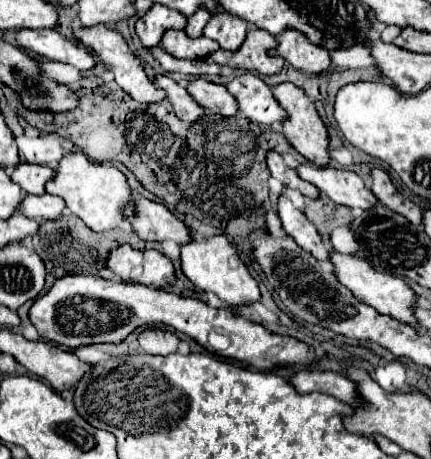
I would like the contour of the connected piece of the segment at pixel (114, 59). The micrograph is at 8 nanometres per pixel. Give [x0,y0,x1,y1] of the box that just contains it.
[75,26,167,104]

